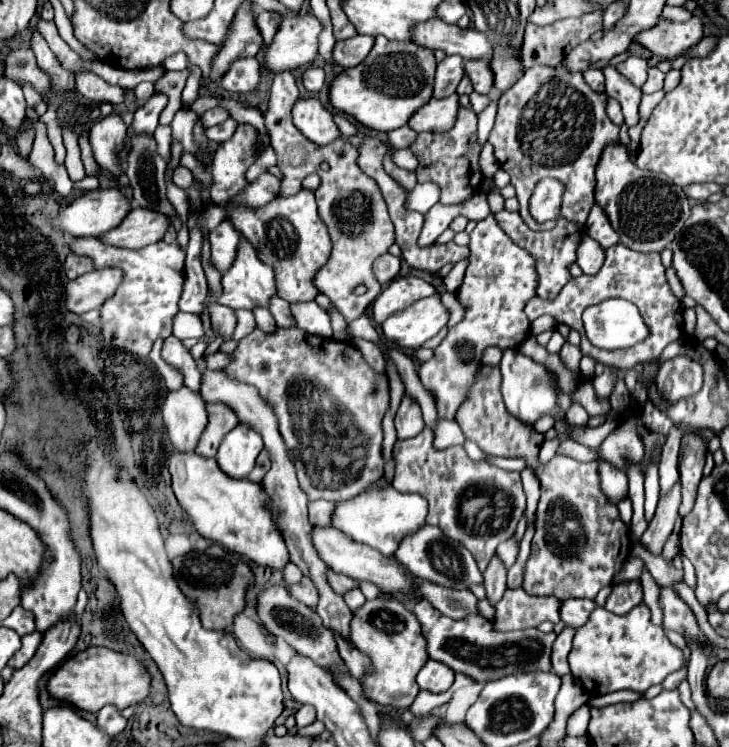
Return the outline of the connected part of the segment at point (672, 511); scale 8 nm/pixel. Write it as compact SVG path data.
M675 483L675 487L671 491L667 491L667 495L659 497L655 517L649 521L645 533L641 535L643 545L651 553L661 555L663 543L671 535L675 519L679 517L679 503L681 503L681 487L679 487L679 483Z

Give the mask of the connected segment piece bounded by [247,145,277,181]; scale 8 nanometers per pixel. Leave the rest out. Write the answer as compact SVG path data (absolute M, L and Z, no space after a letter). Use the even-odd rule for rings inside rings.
M269 145L267 151L263 151L263 155L249 167L249 171L247 171L247 179L249 179L249 181L255 181L261 173L269 171L273 165L277 165L277 155L275 155L275 149Z

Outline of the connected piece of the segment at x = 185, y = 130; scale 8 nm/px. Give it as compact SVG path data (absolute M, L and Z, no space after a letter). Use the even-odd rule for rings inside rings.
M177 111L171 121L171 129L173 129L173 137L179 139L179 143L183 145L185 151L189 153L195 153L195 141L193 141L193 127L197 122L198 115L191 111L191 113L183 113L183 111Z

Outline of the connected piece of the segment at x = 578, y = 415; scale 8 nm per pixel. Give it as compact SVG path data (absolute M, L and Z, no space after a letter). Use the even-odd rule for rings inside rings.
M573 403L569 407L569 411L567 411L567 419L571 423L575 423L575 425L585 425L589 421L589 415L587 415L587 411L579 403Z

